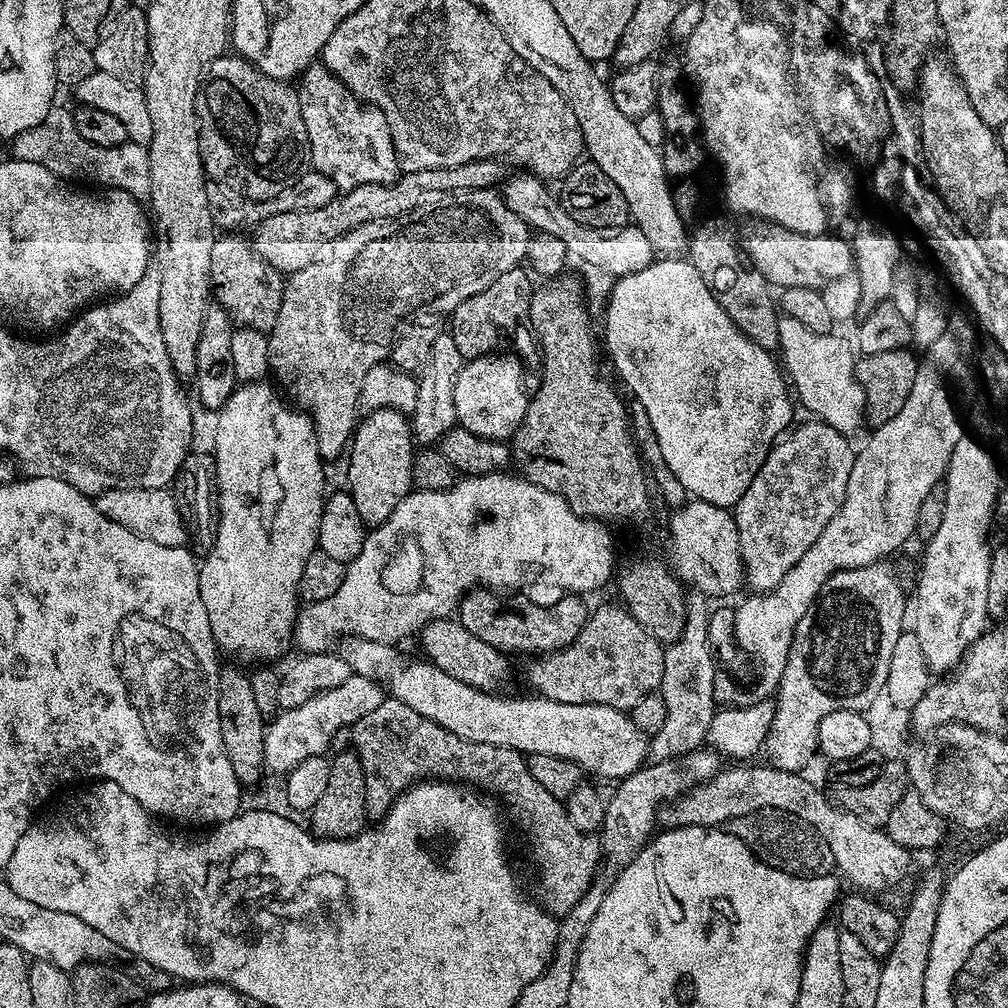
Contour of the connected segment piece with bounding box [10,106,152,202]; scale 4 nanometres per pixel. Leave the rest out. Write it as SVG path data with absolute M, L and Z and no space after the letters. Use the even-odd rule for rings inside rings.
M53 106L37 127L13 137L11 155L20 161L36 162L68 182L90 182L92 186L107 190L126 190L136 200L144 202L151 195L150 166L147 147L127 141L116 147L102 147L80 136L73 113ZM98 184L98 185L96 185Z

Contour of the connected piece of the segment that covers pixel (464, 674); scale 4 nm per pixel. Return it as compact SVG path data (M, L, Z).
M459 619L435 620L420 629L419 640L420 648L424 651L423 659L427 663L438 666L438 670L446 670L450 678L458 678L458 682L466 682L466 686L496 694L508 680L509 657L487 642L482 642L482 638L474 638L474 634L470 634Z

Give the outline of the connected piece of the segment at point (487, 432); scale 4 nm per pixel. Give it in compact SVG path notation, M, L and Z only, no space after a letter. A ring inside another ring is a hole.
M489 354L467 361L454 386L457 425L482 440L504 442L513 436L524 420L530 399L529 393L524 393L523 367L525 365L512 354Z

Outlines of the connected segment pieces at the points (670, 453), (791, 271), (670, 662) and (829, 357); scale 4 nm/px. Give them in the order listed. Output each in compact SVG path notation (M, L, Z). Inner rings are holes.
M687 258L653 259L652 263L647 264L642 270L619 277L613 284L616 285L613 286L612 293L608 296L608 309L604 312L602 344L603 347L604 344L608 347L608 356L612 359L617 374L620 375L619 383L621 385L624 383L636 395L635 403L640 404L642 410L646 410L646 414L650 417L650 426L654 426L655 447L664 448L662 459L666 462L666 466L670 466L674 478L678 478L678 482L682 482L685 493L689 497L705 500L719 508L735 509L742 494L746 494L746 486L750 486L750 482L754 482L754 474L758 474L762 462L766 462L768 453L772 451L772 445L789 431L790 425L793 423L791 420L794 400L790 395L789 381L786 379L777 357L769 349L758 346L748 339L746 334L742 334L742 330L730 320L727 312L722 310L722 306L718 304L714 294L706 286L706 282L702 282L702 277L696 267Z
M767 222L759 225L757 232L752 232L742 240L743 252L751 264L768 280L769 285L777 289L815 288L822 290L830 282L849 275L853 271L852 245L847 239L833 234L807 236L798 234L789 228Z
M692 594L687 597L687 602L686 626L679 640L664 649L664 669L658 691L666 702L666 722L662 722L662 730L651 737L650 756L653 761L674 760L696 749L703 749L711 720L718 711L718 660L708 638L709 601L703 595Z
M797 327L793 340L781 339L778 349L782 357L782 368L794 389L797 401L804 403L808 412L813 412L817 421L828 424L843 436L855 437L860 427L865 427L864 391L856 381L857 353L837 334L819 336L810 330Z

